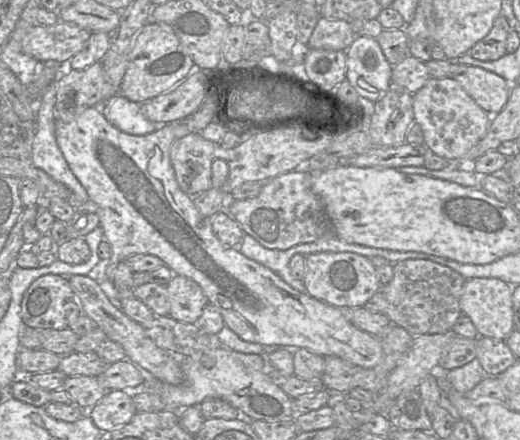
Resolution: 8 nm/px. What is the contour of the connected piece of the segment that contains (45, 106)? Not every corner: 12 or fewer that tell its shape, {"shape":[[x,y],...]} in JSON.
{"shape":[[56,81],[37,104],[31,161],[73,194],[89,196],[72,173],[55,136]]}

